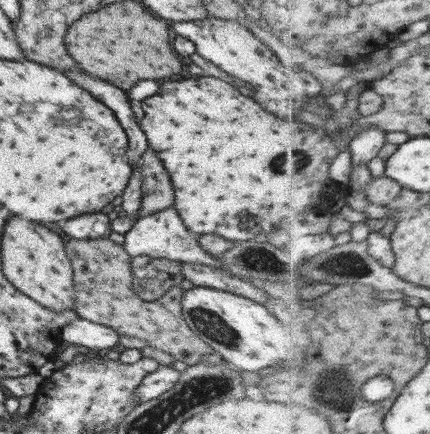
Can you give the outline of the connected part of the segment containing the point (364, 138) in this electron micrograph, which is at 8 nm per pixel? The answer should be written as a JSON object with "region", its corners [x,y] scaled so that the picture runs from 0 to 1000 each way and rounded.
{"region":[[[858,295],[844,300],[819,327],[812,343],[819,350],[819,387],[856,380],[856,376],[884,362],[886,348],[900,329],[900,300],[886,295]]]}

